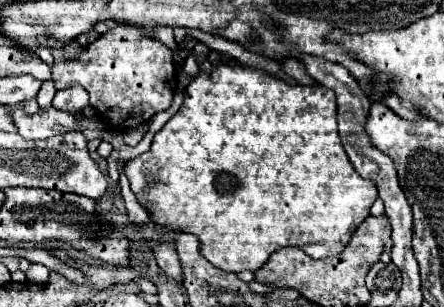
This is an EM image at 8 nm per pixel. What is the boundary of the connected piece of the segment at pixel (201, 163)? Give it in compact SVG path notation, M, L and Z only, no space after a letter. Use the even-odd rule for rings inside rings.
M222 65L214 67L210 73L200 71L196 79L186 87L184 91L184 103L178 109L178 113L156 133L150 151L138 155L136 159L130 159L126 163L126 177L130 179L130 187L136 193L136 197L142 197L142 205L150 205L154 209L152 219L166 231L188 231L194 233L200 239L200 251L202 257L208 259L214 267L222 271L258 271L268 257L280 249L280 247L300 247L314 259L324 259L328 255L338 255L350 241L352 233L358 229L358 225L368 217L372 203L376 201L376 185L372 179L364 179L356 173L352 167L338 135L338 123L336 123L336 95L332 89L326 89L322 85L288 85L286 81L268 75L266 71L258 71L246 65Z

